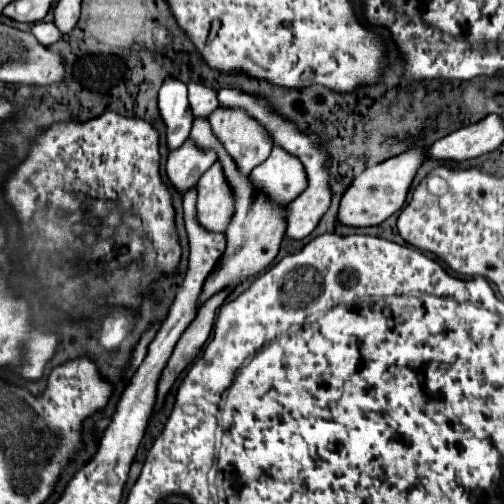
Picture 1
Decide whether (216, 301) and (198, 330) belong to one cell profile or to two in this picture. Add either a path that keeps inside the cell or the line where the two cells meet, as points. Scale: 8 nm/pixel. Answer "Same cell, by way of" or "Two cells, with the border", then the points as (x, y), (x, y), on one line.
Same cell, by way of (207, 316)

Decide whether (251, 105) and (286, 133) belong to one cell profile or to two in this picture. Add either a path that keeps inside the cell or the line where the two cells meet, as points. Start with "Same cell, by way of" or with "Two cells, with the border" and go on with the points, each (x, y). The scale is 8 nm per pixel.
Same cell, by way of (271, 118)

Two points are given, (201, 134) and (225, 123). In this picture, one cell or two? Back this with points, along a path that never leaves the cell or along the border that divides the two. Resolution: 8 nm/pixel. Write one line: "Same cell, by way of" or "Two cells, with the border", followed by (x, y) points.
Two cells, with the border (209, 119), (209, 124), (215, 138), (223, 145), (227, 154), (233, 159), (240, 175), (248, 176)

